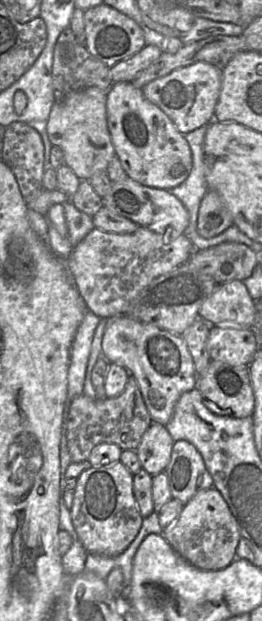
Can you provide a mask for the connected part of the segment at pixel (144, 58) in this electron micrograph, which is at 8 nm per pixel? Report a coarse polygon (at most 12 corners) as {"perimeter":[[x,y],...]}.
{"perimeter":[[145,45],[110,67],[112,82],[131,82],[163,50]]}

